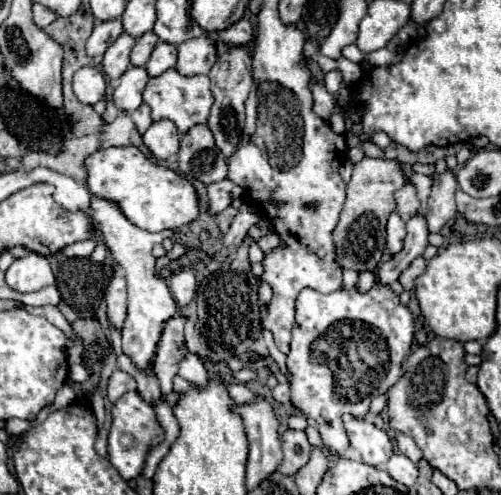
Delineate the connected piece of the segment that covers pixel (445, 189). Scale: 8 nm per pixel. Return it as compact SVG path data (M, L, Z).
M446 167L444 173L434 175L434 185L432 185L432 193L428 197L428 213L426 213L428 231L438 233L448 219L456 217L456 213L458 213L456 199L454 199L456 189L458 189L458 183L456 183L454 169Z

